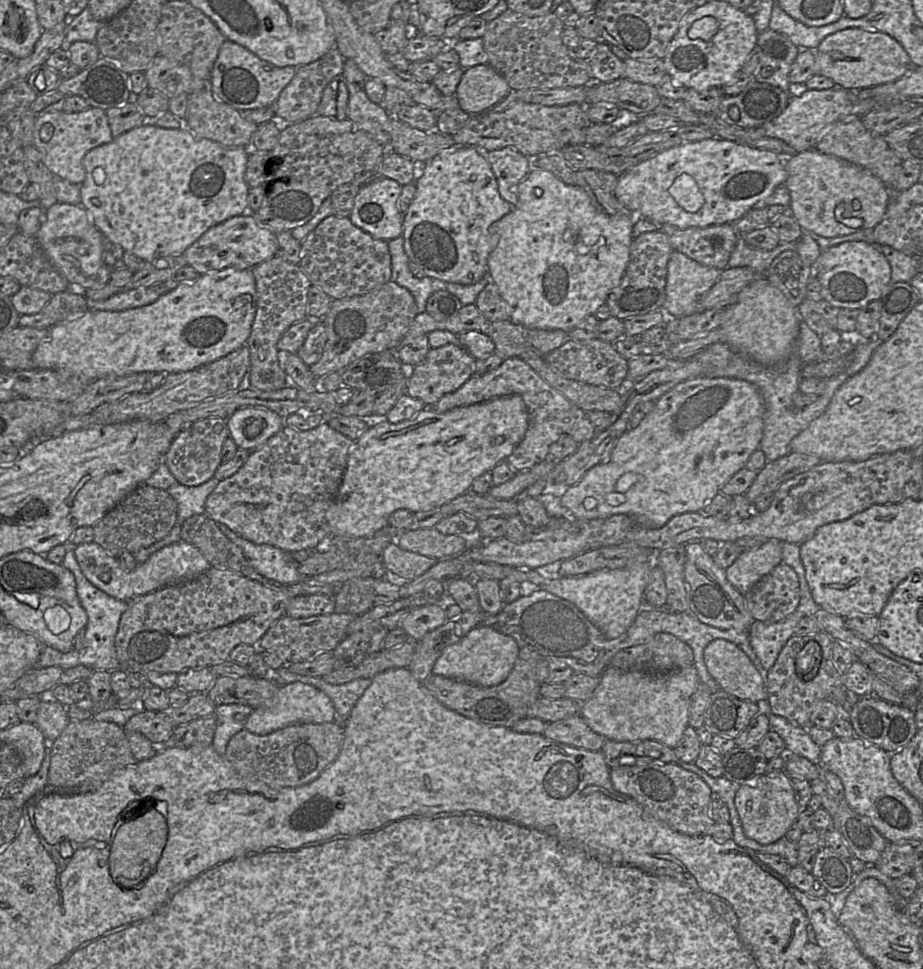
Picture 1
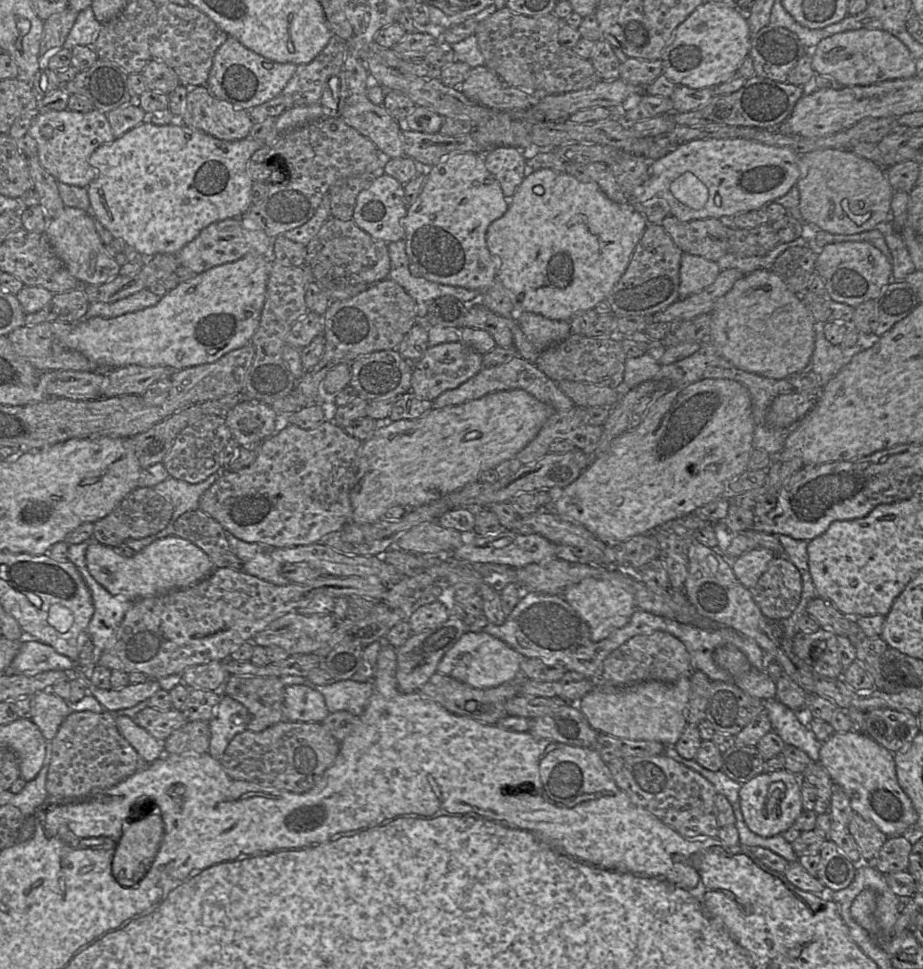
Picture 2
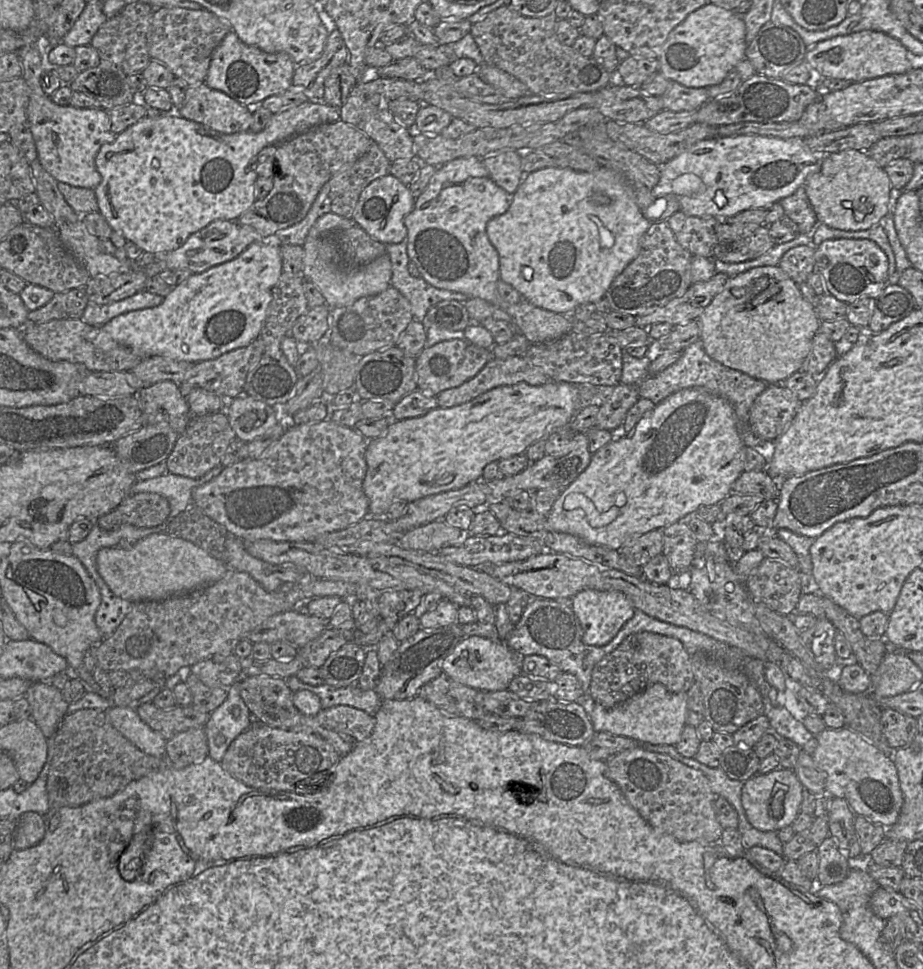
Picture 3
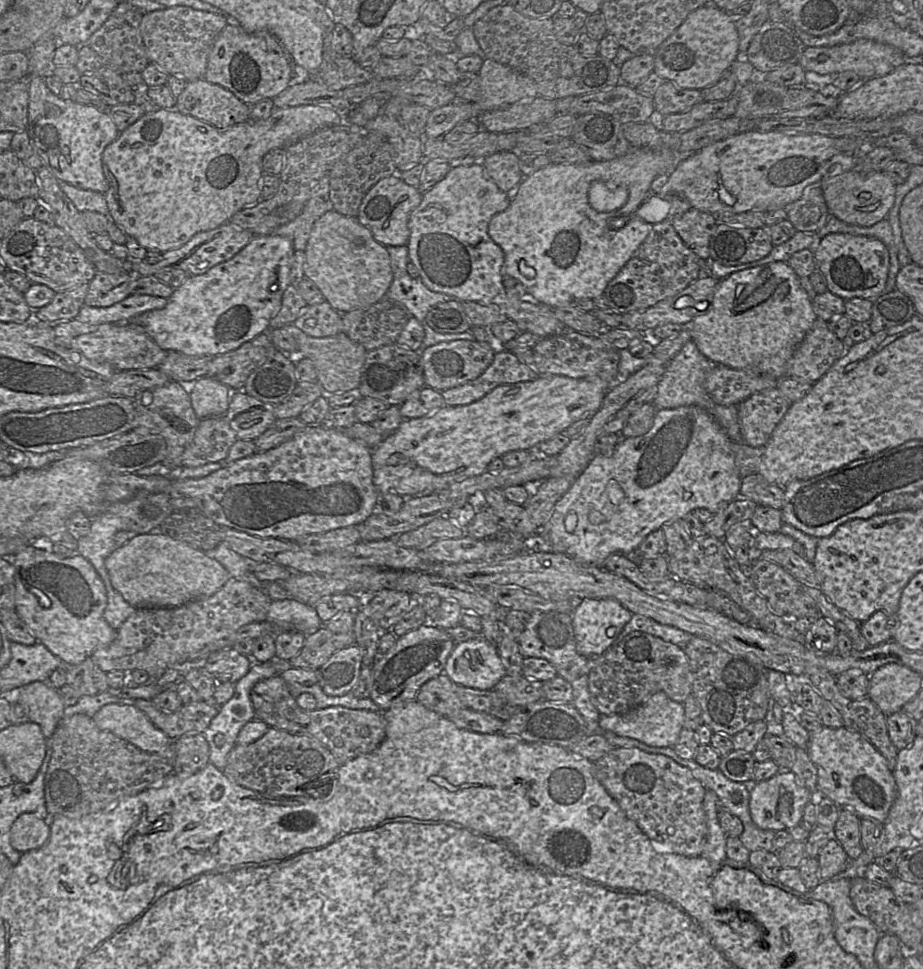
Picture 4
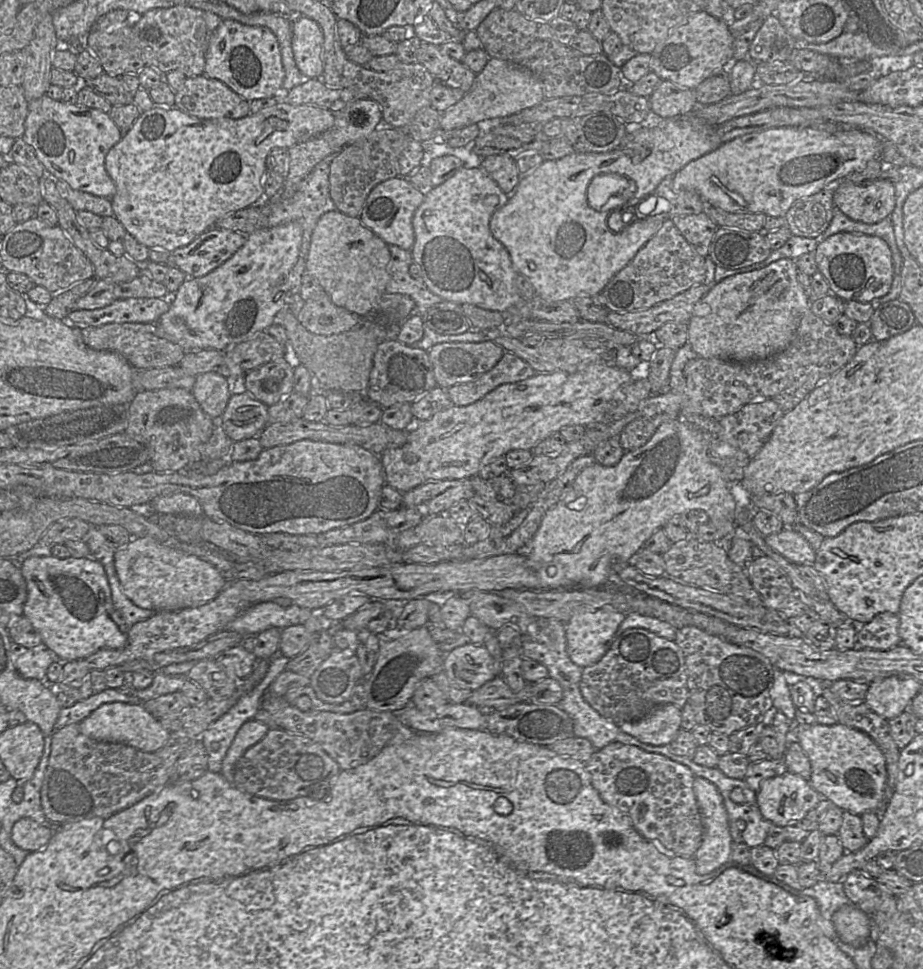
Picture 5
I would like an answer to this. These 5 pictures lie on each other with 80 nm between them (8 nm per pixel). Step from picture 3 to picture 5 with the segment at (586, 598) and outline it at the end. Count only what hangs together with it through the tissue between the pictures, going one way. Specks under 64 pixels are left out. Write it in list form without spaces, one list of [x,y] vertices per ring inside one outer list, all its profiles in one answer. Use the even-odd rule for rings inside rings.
[[[610,605],[596,609],[592,607],[579,607],[566,623],[567,653],[576,665],[585,668],[595,664],[610,648],[616,631],[625,619],[626,614],[616,610]]]

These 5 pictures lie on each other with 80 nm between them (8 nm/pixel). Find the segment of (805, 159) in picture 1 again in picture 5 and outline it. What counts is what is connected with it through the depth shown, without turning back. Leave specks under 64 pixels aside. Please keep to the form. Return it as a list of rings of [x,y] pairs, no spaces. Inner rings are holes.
[[[877,179],[868,185],[857,185],[848,180],[835,184],[833,203],[837,210],[854,221],[874,224],[890,217],[895,208],[895,186]]]

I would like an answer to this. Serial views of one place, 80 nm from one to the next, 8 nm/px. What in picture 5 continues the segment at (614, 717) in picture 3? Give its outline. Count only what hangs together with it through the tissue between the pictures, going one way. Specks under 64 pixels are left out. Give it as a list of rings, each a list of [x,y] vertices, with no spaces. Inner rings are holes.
[[[662,704],[644,718],[634,722],[624,722],[620,729],[642,743],[664,746],[677,736],[681,729],[681,709],[674,704]]]

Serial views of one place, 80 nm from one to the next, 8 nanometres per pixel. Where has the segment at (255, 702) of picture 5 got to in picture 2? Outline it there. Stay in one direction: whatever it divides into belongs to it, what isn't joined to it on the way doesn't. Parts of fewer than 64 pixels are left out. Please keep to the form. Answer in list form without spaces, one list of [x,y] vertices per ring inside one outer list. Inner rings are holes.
[[[225,694],[222,695],[208,721],[211,733],[208,753],[220,761],[234,736],[247,730],[250,719],[251,715],[244,705]],[[233,715],[239,715],[242,723],[235,724],[232,721]]]

